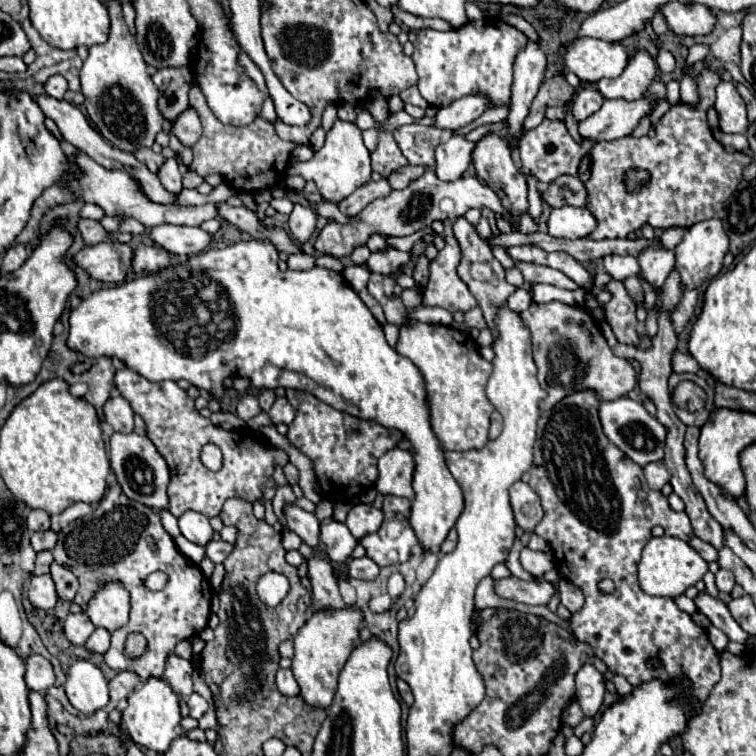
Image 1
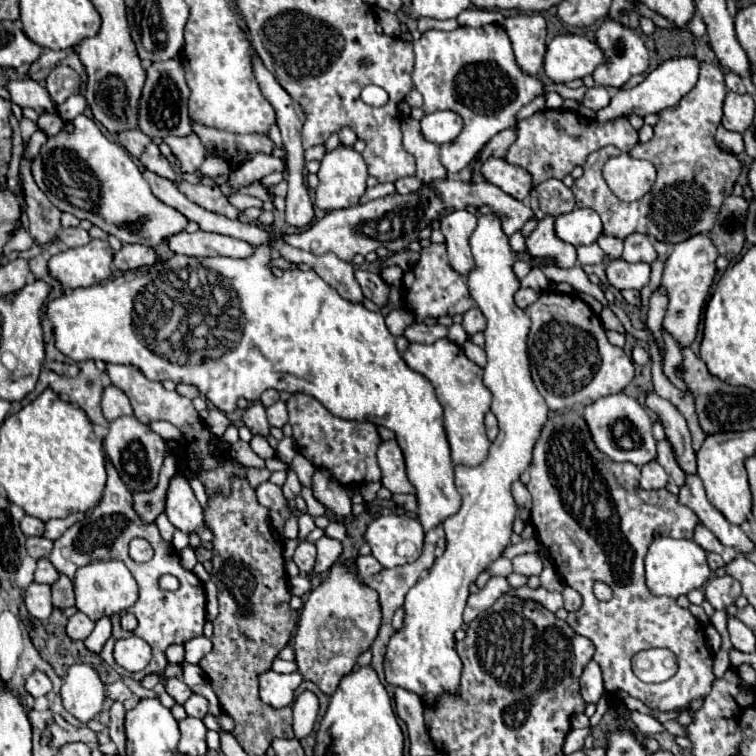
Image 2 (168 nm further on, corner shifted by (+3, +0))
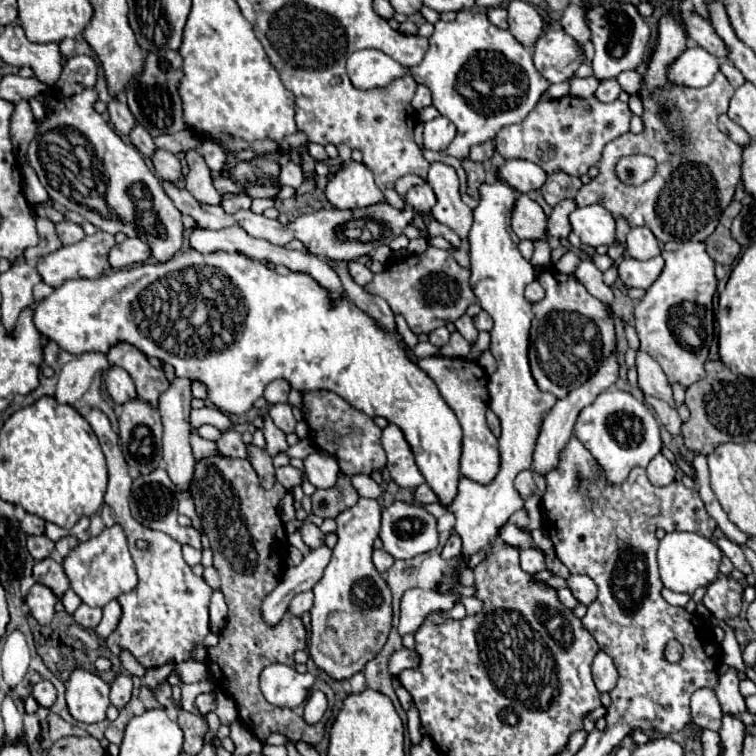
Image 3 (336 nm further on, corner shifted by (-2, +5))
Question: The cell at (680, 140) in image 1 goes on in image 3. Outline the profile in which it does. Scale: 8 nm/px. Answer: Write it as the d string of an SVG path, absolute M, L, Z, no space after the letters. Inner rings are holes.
M671 11L659 19L657 45L651 53L647 73L645 73L645 77L641 81L641 89L639 89L639 97L643 101L643 107L649 107L649 123L645 121L645 129L639 135L625 133L619 139L607 143L607 147L603 149L603 159L597 165L599 175L595 179L591 179L589 185L583 185L575 197L579 207L599 203L607 211L611 211L611 215L615 219L627 217L631 227L637 227L637 225L649 227L653 231L653 235L663 243L667 243L667 241L679 241L679 243L705 241L715 231L715 227L719 223L719 215L733 201L735 187L741 179L741 169L739 169L741 147L737 143L733 143L731 139L727 139L727 135L723 135L717 127L717 117L721 113L727 113L727 105L729 105L729 99L735 93L735 89L725 79L725 75L715 75L715 79L703 89L679 87L679 85L671 83L667 79L667 65L665 63L675 63L675 59L679 55L683 55L685 49L687 49L685 25L681 21L679 11ZM633 153L647 153L657 163L655 175L643 185L625 185L619 181L619 177L615 173L617 161L621 157L627 157Z

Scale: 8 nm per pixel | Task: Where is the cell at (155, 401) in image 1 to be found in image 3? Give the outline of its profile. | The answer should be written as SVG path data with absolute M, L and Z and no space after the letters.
M115 343L115 347L107 351L107 359L111 365L123 367L131 375L131 379L135 381L139 399L157 407L159 395L169 387L169 381L163 375L163 371L155 369L145 359L145 355L137 347L131 347L129 343Z

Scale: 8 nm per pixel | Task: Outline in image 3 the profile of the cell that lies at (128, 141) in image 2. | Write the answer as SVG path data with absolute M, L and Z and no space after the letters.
M113 99L113 101L107 103L107 109L109 109L109 119L115 125L115 129L123 135L129 135L129 131L135 125L135 117L131 115L127 103L123 103L119 99Z

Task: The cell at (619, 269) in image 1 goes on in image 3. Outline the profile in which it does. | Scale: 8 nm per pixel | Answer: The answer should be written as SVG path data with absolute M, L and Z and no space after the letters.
M657 255L649 261L639 261L633 257L623 259L617 269L619 269L619 277L627 287L639 287L639 289L649 289L653 285L653 281L661 275L665 263L663 257Z

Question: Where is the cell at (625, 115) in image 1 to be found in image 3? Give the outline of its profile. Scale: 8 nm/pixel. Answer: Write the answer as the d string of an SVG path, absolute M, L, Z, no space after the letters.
M703 47L687 49L671 67L669 81L685 87L705 87L719 71L717 59Z

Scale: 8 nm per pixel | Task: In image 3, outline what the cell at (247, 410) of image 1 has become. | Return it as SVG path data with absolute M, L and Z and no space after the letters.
M265 417L263 435L265 435L265 441L267 441L267 443L265 443L265 451L267 451L271 457L275 457L277 453L285 453L285 451L289 449L287 441L285 441L285 433L283 433L281 429L277 429L275 423L273 423L269 417Z

